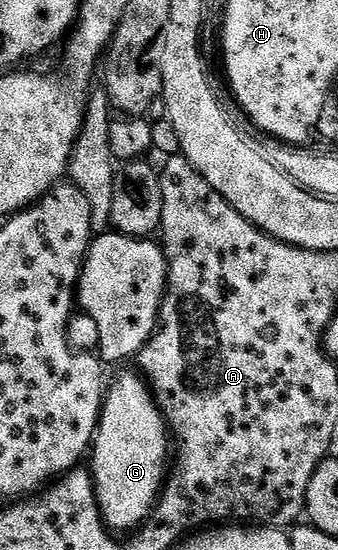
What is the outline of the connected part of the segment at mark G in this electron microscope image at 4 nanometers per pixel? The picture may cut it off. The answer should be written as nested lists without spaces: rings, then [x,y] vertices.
[[[133,373],[120,375],[111,386],[109,383],[104,394],[102,416],[98,420],[98,433],[92,443],[91,462],[88,462],[102,521],[114,532],[137,531],[153,514],[172,458],[172,435],[166,417],[162,415],[145,377]]]

